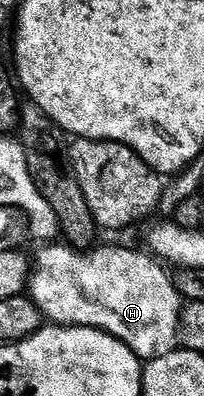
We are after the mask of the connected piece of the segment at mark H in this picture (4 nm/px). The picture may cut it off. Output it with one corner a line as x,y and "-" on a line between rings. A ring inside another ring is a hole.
60,242
52,248
40,250
39,257
34,257
29,281
29,295
39,311
55,326
98,328
101,332
107,332
127,345
143,362
156,360
176,351
180,347
180,317
185,301
175,288
175,281
169,272
167,276
168,269
146,251
143,253
134,252
131,248
98,248
76,250

